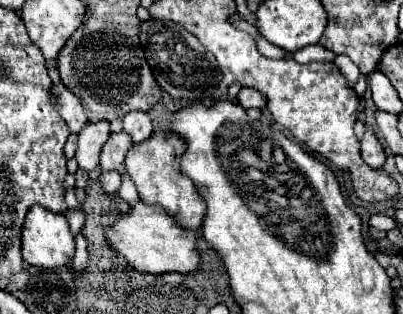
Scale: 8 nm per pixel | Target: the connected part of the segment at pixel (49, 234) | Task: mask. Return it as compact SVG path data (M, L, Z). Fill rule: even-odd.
M34 204L26 216L24 230L22 230L22 256L24 256L24 260L36 268L56 270L60 266L66 266L68 262L72 262L74 248L76 248L76 242L70 232L66 216L54 214L50 210Z

